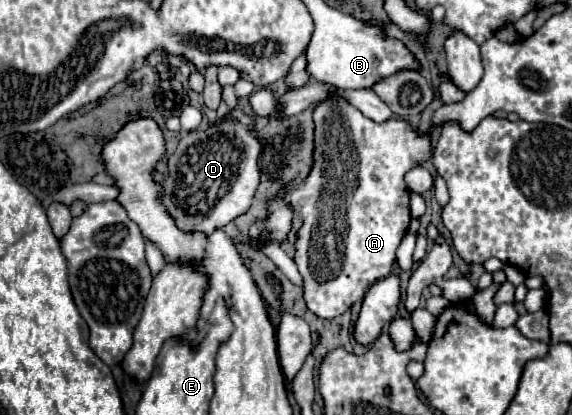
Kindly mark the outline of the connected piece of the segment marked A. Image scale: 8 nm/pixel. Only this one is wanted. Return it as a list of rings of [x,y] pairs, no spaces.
[[[330,96],[330,98],[326,98],[314,106],[314,164],[312,164],[312,170],[306,176],[306,180],[290,192],[290,206],[302,216],[302,226],[296,234],[296,244],[294,244],[294,248],[296,248],[294,262],[298,266],[298,272],[304,278],[304,300],[306,300],[306,306],[312,314],[316,314],[318,318],[336,318],[336,316],[344,314],[356,300],[362,300],[364,292],[376,280],[382,280],[382,278],[392,274],[394,264],[396,264],[396,248],[402,242],[404,234],[408,232],[408,226],[412,220],[412,216],[410,216],[410,190],[404,182],[404,176],[408,170],[416,168],[418,164],[422,166],[426,160],[430,160],[430,156],[432,156],[432,134],[430,132],[426,132],[426,134],[418,132],[406,118],[392,118],[392,120],[386,120],[382,124],[372,122],[342,96]]]

